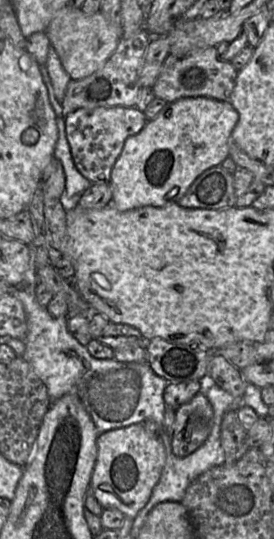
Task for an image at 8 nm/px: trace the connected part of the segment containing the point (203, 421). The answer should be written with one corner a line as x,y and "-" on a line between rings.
197,393
189,402
175,410
172,452
186,457
203,445
214,424
212,406
204,394

